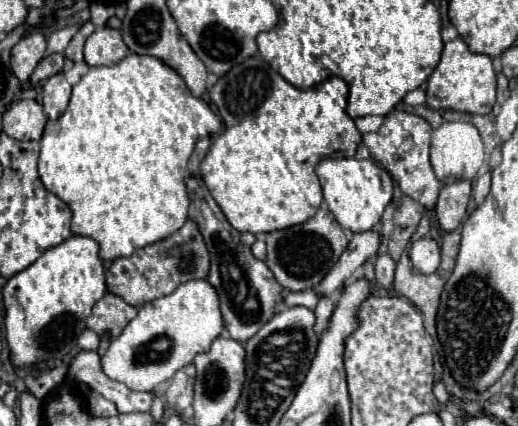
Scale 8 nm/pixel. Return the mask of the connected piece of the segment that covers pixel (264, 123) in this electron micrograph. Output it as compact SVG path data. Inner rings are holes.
M256 54L222 76L212 86L210 100L218 108L224 132L212 142L200 164L200 174L214 200L218 200L226 220L238 232L274 232L310 220L322 204L322 188L318 176L314 174L314 166L324 156L340 154L350 158L362 142L362 134L356 130L354 120L346 114L348 84L338 76L332 76L310 90L298 90L276 70L270 70L270 66Z

